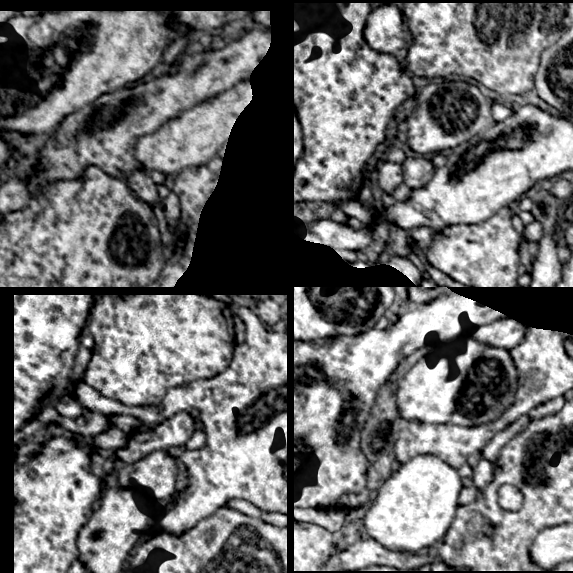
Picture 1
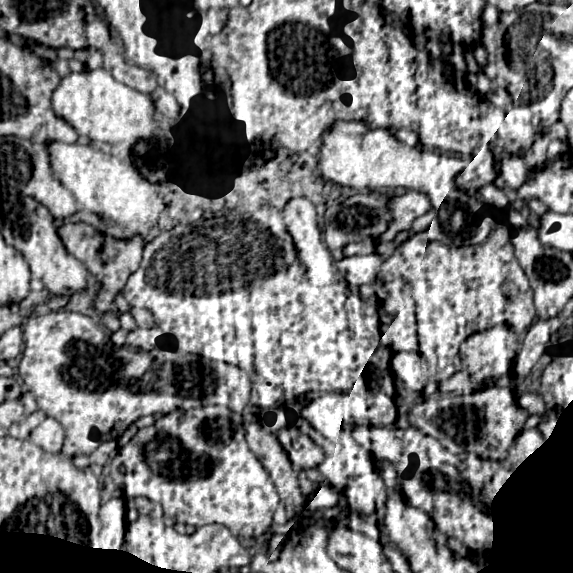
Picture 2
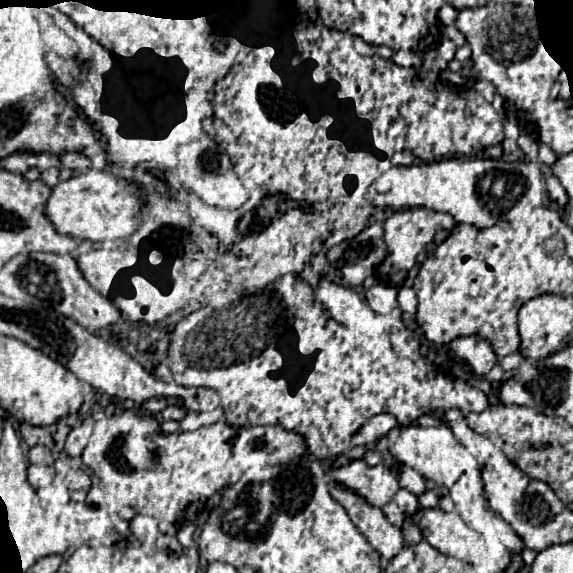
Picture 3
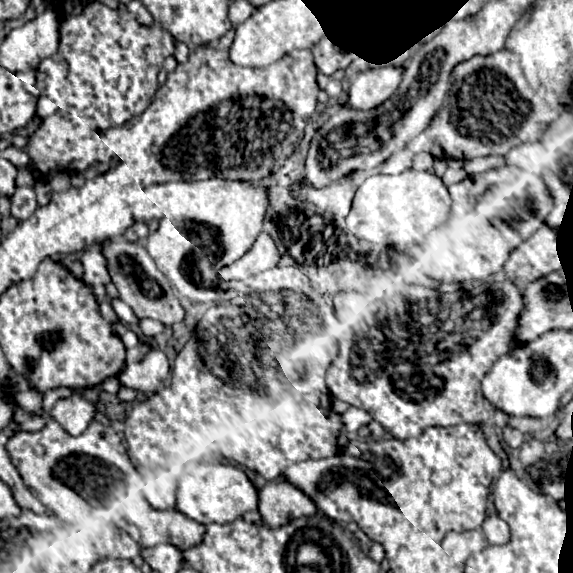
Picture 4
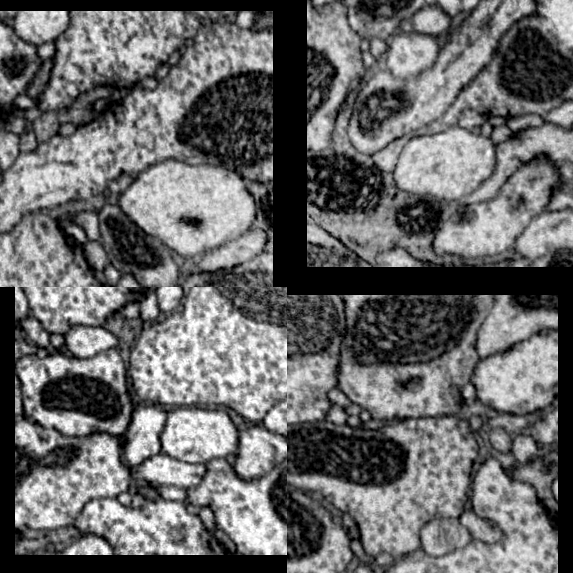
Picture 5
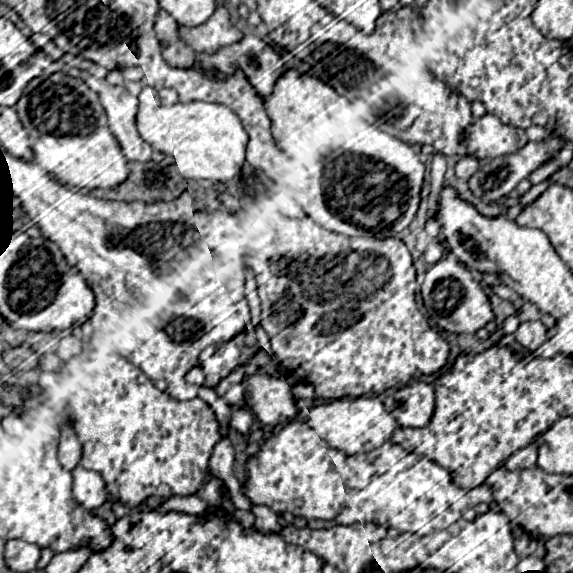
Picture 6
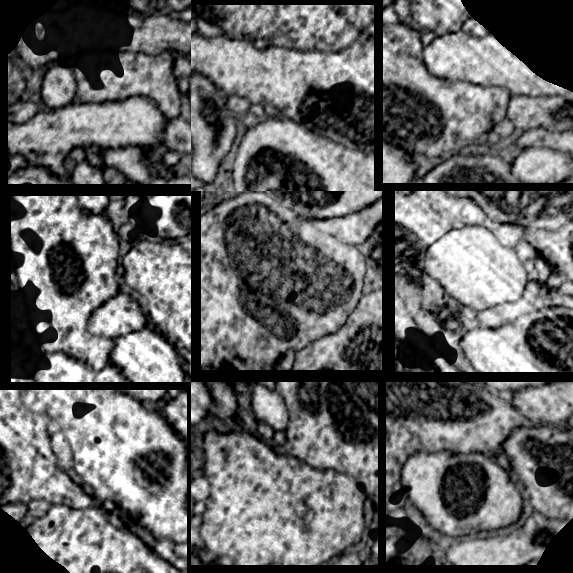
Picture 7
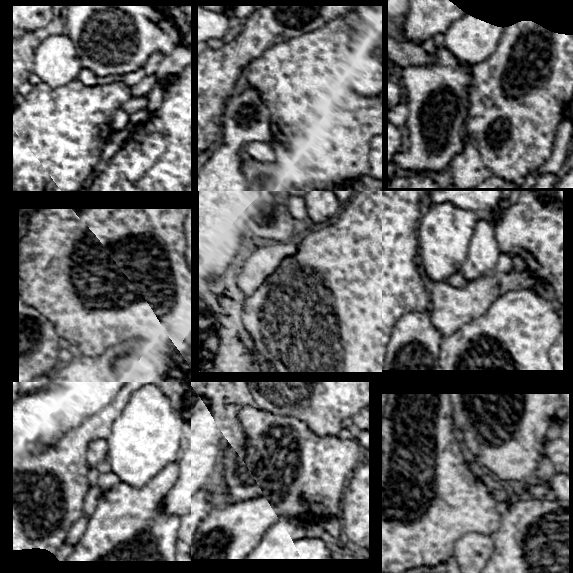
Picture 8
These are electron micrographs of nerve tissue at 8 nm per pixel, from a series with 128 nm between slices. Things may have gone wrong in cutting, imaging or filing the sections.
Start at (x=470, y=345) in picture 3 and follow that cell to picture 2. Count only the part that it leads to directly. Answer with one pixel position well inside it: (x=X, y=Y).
(x=412, y=369)

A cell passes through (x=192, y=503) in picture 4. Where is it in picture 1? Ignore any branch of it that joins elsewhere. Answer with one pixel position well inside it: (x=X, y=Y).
(x=104, y=541)

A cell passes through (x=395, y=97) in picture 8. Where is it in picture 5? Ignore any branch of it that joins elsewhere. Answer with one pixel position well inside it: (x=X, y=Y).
(x=34, y=329)

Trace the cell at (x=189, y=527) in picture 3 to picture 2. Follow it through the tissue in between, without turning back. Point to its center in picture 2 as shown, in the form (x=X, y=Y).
(x=101, y=454)

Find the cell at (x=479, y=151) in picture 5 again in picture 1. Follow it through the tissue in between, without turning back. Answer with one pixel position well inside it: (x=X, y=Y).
(x=416, y=507)

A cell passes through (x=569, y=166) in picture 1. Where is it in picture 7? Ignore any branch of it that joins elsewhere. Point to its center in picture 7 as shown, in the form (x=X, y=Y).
(x=46, y=140)

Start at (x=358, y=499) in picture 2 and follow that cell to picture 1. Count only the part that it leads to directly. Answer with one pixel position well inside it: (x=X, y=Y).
(x=383, y=30)

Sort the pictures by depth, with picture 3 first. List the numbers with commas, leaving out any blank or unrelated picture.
3, 2, 8, 5, 4, 7, 6, 1

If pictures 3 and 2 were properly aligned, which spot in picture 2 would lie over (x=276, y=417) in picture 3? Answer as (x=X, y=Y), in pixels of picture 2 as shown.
(x=212, y=359)

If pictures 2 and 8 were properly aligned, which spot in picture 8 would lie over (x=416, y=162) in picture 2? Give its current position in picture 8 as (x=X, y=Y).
(x=223, y=158)

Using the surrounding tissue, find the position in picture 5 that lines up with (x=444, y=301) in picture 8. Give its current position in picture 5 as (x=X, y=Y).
(x=247, y=449)

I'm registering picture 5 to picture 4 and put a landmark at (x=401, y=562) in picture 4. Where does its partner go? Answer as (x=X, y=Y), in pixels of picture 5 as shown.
(x=361, y=529)

